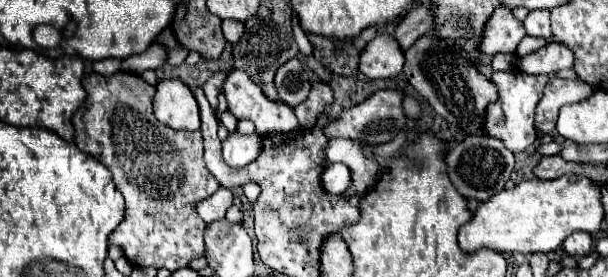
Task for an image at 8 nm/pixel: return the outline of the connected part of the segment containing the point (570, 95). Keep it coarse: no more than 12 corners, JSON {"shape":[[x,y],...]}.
{"shape":[[552,77],[536,107],[536,129],[552,133],[562,105],[580,103],[592,85]]}

